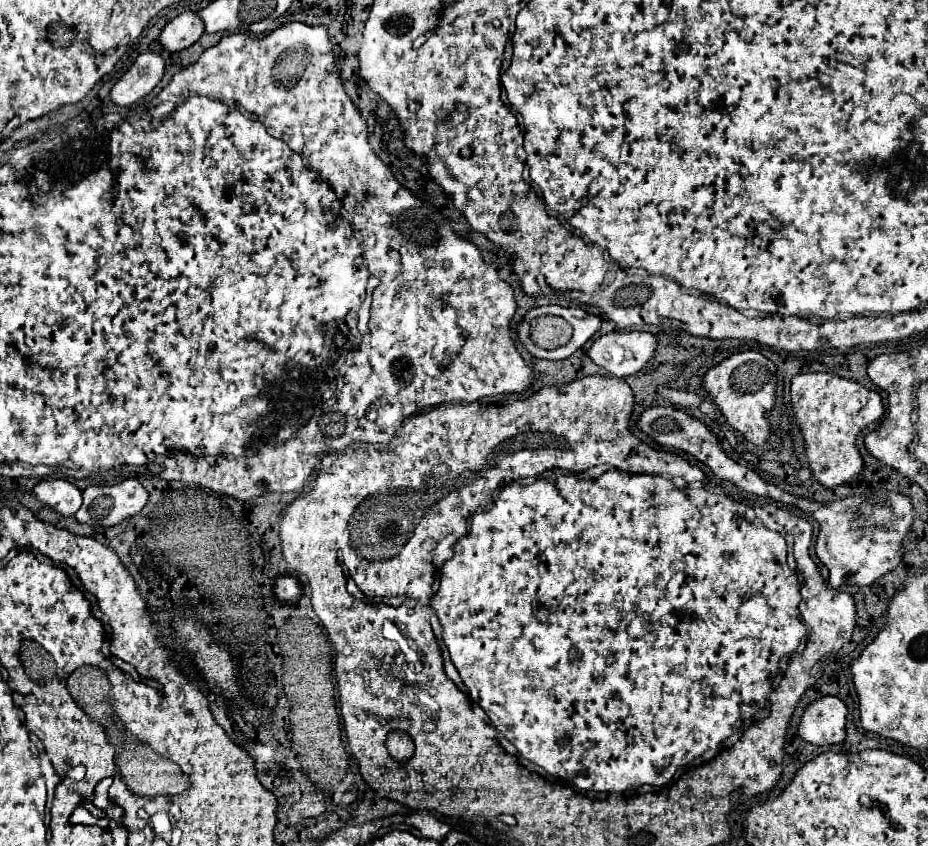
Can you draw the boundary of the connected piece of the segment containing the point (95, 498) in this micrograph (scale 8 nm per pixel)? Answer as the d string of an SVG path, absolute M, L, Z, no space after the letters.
M136 478L114 486L88 486L76 520L90 526L116 526L138 514L148 502L148 492Z

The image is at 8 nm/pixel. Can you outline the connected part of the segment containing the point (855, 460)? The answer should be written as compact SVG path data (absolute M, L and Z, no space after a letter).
M816 372L792 378L790 400L798 428L802 430L812 476L826 488L834 488L856 478L864 468L862 456L856 448L856 436L862 428L882 418L884 406L880 394L836 374Z

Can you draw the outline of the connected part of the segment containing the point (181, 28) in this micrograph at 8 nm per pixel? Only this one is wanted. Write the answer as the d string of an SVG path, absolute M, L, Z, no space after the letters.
M182 12L172 22L166 24L166 28L160 34L160 44L168 52L180 52L188 46L192 46L200 36L204 34L202 20L196 12Z

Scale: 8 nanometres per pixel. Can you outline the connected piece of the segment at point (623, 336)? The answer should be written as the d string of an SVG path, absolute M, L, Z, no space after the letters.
M610 332L594 340L588 356L616 378L642 370L656 352L658 338L650 332Z

